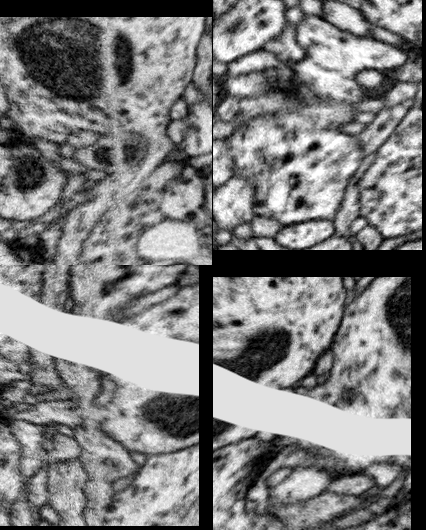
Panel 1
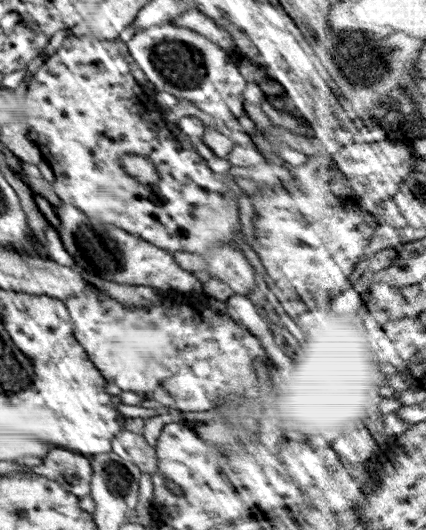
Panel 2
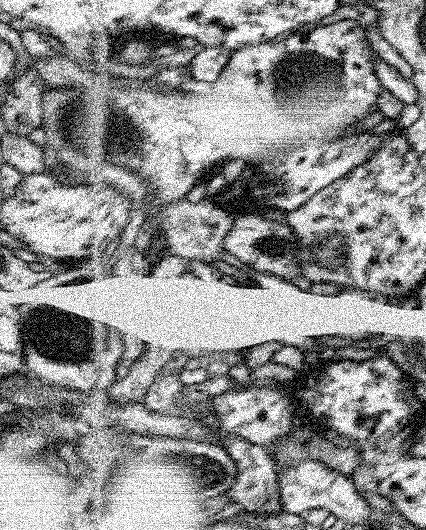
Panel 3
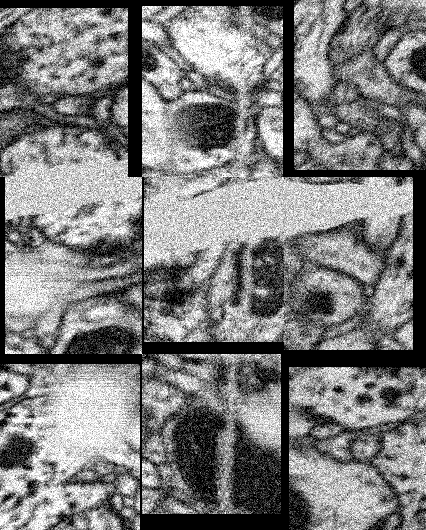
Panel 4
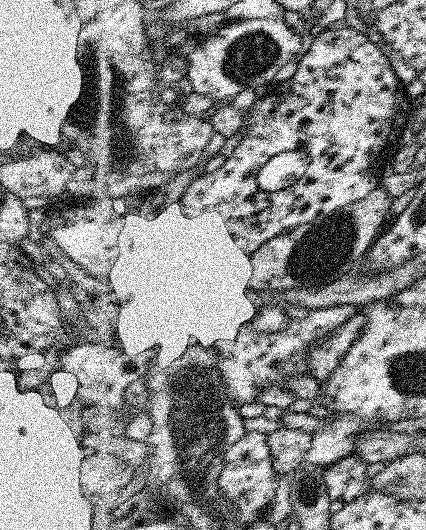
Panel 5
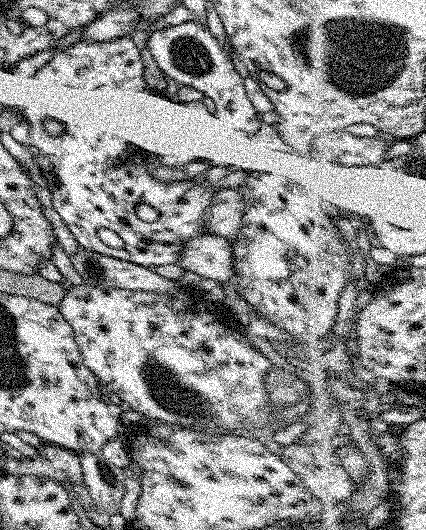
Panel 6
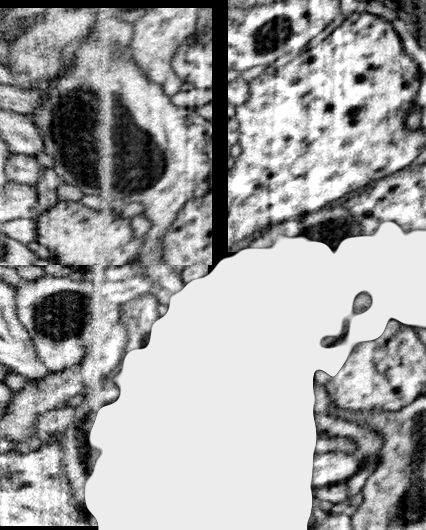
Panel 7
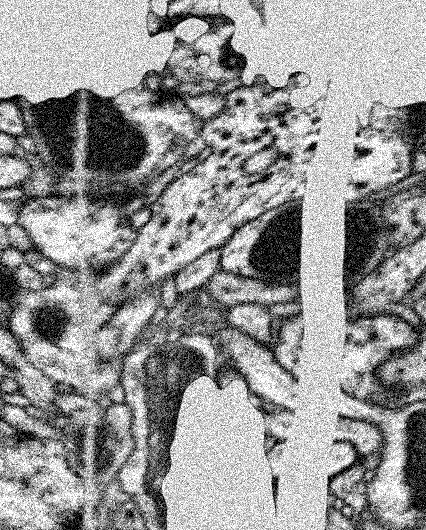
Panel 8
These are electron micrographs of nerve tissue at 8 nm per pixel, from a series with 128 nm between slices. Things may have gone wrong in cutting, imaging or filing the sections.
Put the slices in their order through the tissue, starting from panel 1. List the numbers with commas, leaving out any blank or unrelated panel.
1, 6, 2, 5, 8, 7, 4, 3

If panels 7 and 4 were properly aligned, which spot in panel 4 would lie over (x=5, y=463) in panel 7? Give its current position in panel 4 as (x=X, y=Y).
(x=165, y=286)

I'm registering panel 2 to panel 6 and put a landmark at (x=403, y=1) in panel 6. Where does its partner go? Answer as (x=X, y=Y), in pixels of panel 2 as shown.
(x=401, y=1)

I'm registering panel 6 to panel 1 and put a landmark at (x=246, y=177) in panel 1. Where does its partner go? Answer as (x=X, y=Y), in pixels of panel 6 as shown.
(x=164, y=227)

